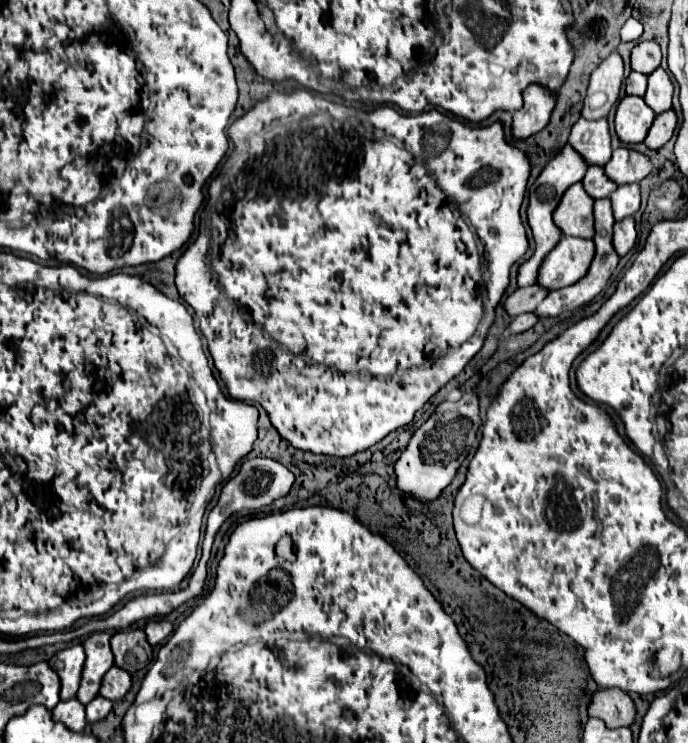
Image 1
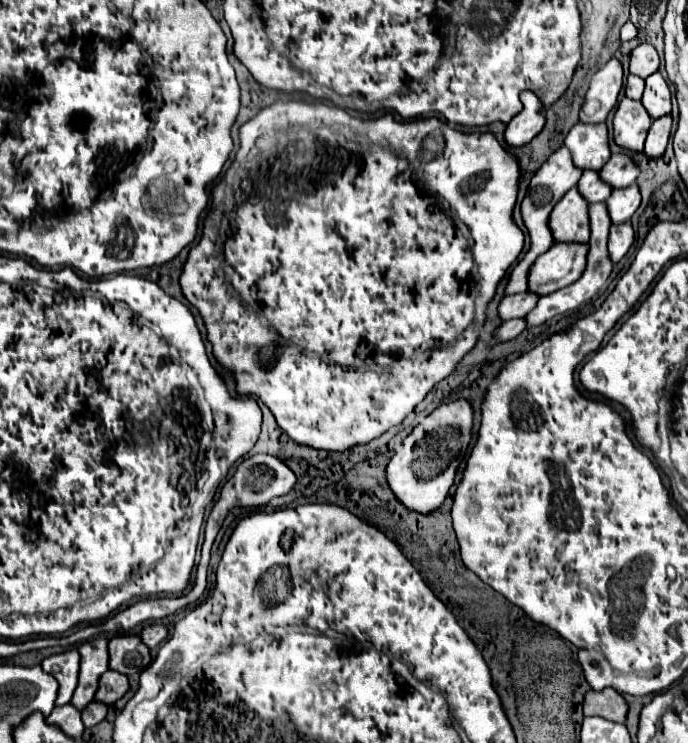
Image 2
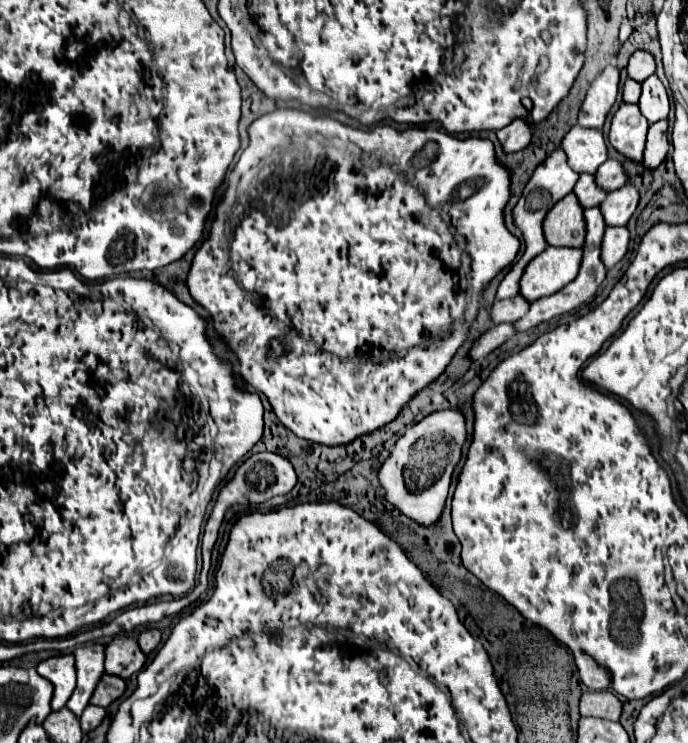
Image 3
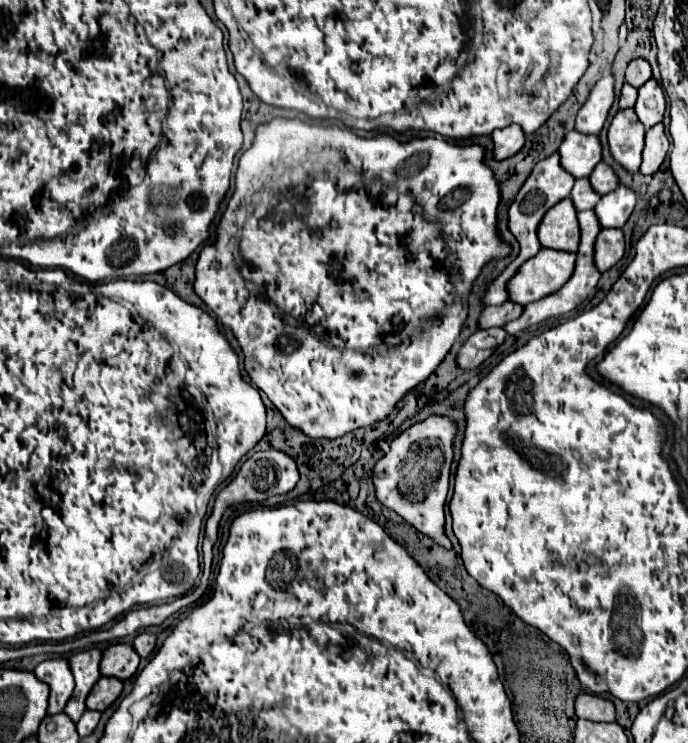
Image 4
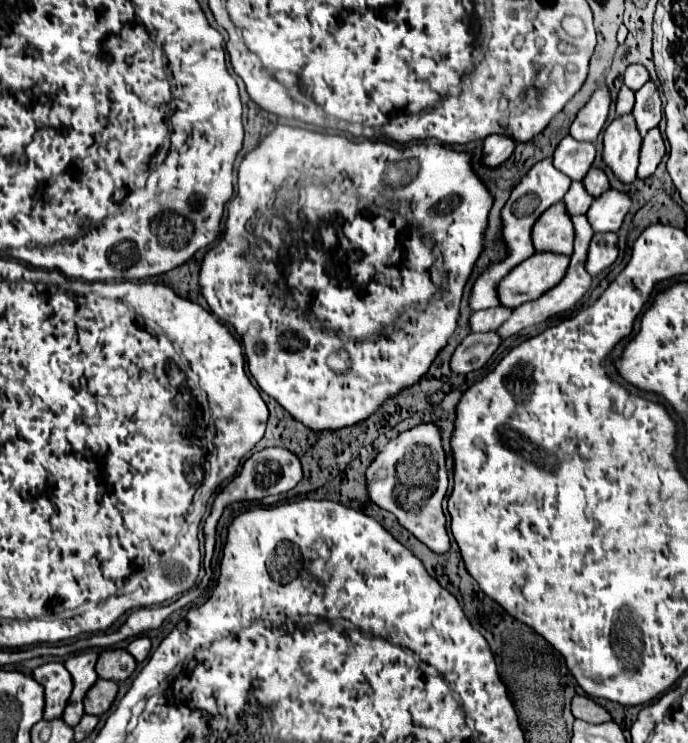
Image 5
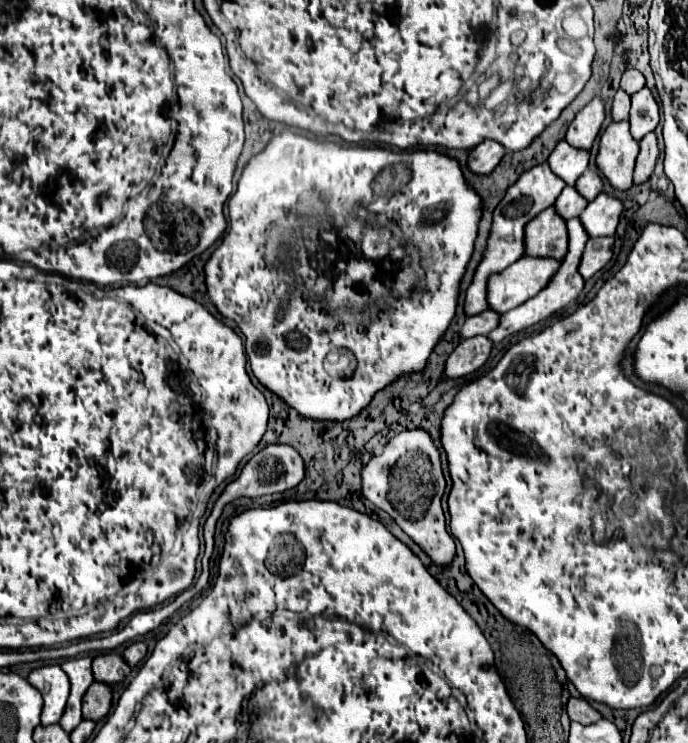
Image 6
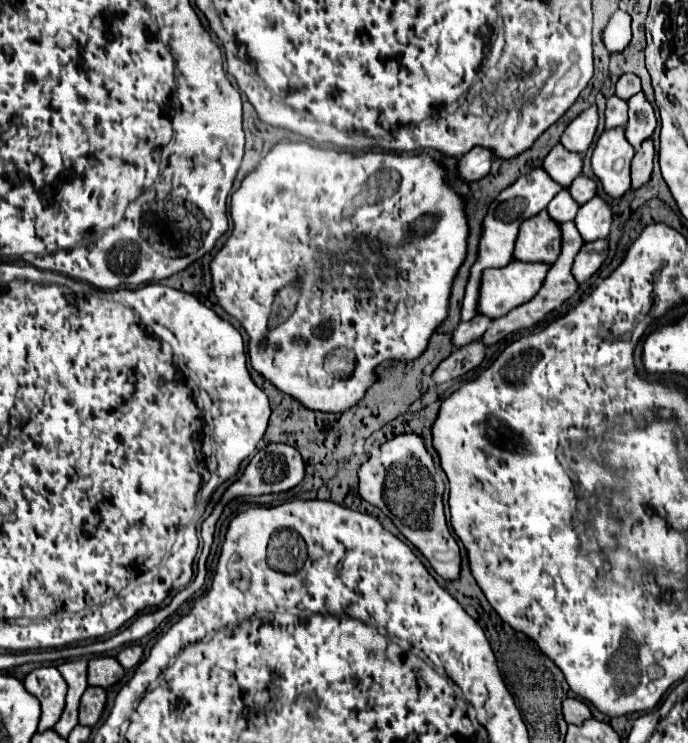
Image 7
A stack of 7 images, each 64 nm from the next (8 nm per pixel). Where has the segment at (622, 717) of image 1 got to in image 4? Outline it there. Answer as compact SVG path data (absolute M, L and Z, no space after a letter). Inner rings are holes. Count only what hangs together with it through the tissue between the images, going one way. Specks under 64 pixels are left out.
M582 692L576 698L576 714L578 714L578 718L586 718L586 720L614 722L616 720L616 706L612 700L608 700L604 696Z

